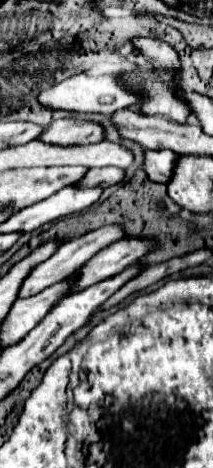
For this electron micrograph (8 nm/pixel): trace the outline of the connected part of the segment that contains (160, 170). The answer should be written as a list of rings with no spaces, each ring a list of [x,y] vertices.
[[[145,151],[145,163],[143,169],[149,177],[149,181],[155,183],[167,183],[173,173],[173,161],[177,161],[179,155],[171,151]]]

